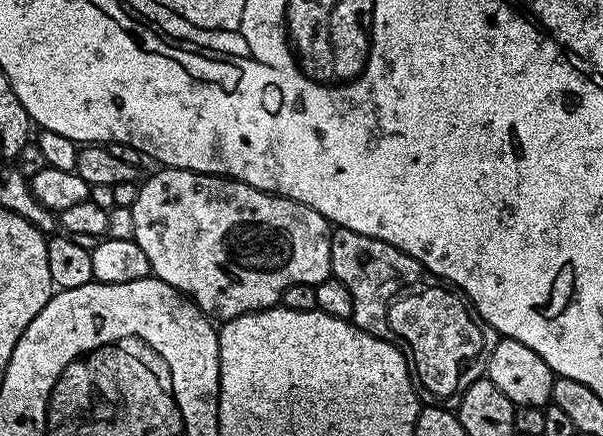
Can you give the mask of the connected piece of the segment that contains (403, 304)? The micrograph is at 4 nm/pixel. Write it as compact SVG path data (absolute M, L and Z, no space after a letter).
M336 227L332 231L329 258L331 259L331 276L345 282L349 294L353 294L353 314L351 315L353 323L361 330L391 344L391 332L385 326L383 312L393 312L395 330L401 332L401 336L405 336L415 350L415 358L413 362L407 364L407 369L411 371L411 381L420 401L429 398L429 406L432 408L458 409L459 397L463 395L463 392L469 390L473 382L484 379L489 354L493 354L491 344L489 348L483 350L483 342L487 342L487 334L479 334L473 328L475 320L469 318L469 312L463 312L463 308L455 300L459 289L434 276L421 262L417 262L409 254L389 246L389 242L381 242L365 234L357 234L348 228Z

